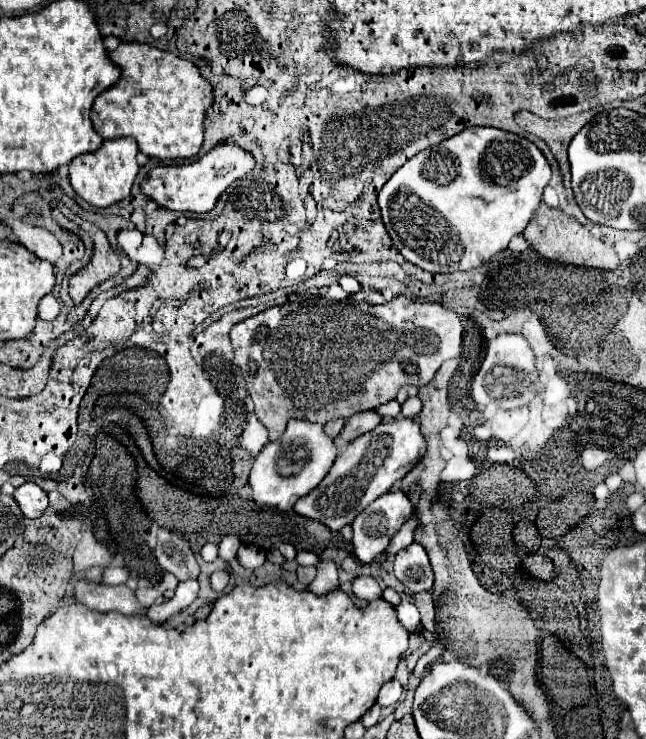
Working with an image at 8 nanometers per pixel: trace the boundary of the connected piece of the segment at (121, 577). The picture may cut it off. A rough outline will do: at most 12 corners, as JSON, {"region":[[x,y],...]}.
{"region":[[106,568],[102,582],[116,586],[128,580],[126,568]]}

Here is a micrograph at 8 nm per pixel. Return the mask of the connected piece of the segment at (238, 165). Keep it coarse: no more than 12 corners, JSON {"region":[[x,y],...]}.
{"region":[[220,142],[196,162],[152,168],[162,208],[210,212],[254,156]]}

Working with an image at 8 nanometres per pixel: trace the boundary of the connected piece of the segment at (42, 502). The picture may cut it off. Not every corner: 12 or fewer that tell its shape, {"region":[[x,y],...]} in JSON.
{"region":[[34,482],[14,490],[26,518],[48,508],[46,492]]}

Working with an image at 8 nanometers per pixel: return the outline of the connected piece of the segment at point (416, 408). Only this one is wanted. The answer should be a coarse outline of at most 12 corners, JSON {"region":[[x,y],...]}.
{"region":[[418,396],[402,404],[402,416],[416,416],[422,408]]}

